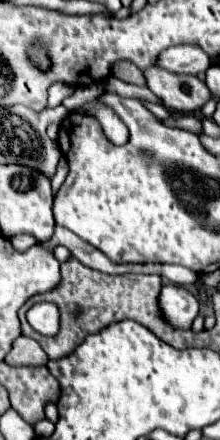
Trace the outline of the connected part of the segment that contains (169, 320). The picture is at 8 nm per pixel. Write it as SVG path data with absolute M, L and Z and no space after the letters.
M166 284L158 296L162 320L172 328L190 330L194 316L198 314L198 300L182 286Z

